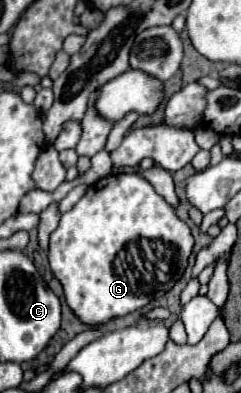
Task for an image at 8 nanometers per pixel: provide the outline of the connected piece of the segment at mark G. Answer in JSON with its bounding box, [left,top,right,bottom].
[48,173,194,325]

